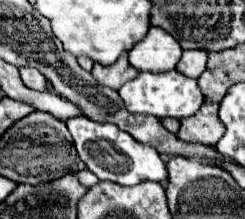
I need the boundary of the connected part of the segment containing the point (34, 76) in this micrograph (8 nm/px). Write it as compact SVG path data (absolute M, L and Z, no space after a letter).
M20 68L20 78L26 88L40 90L40 92L46 90L46 78L42 78L42 74L34 68Z

